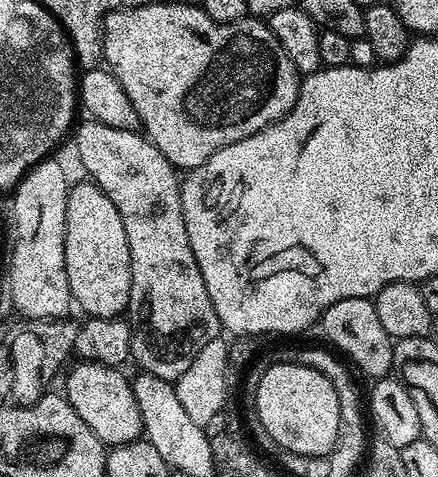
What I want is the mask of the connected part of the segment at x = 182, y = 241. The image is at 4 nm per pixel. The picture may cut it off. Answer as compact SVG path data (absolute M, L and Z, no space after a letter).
M91 117L85 120L80 128L75 128L76 155L88 174L85 176L97 183L110 201L114 201L114 209L118 209L118 217L122 217L122 226L126 228L126 245L130 245L132 280L126 319L132 329L131 358L136 359L141 372L177 381L193 364L202 347L222 335L218 313L214 313L210 293L206 293L206 281L198 269L198 261L186 233L180 196L181 176L178 168L139 130L114 129L114 125L102 125Z

